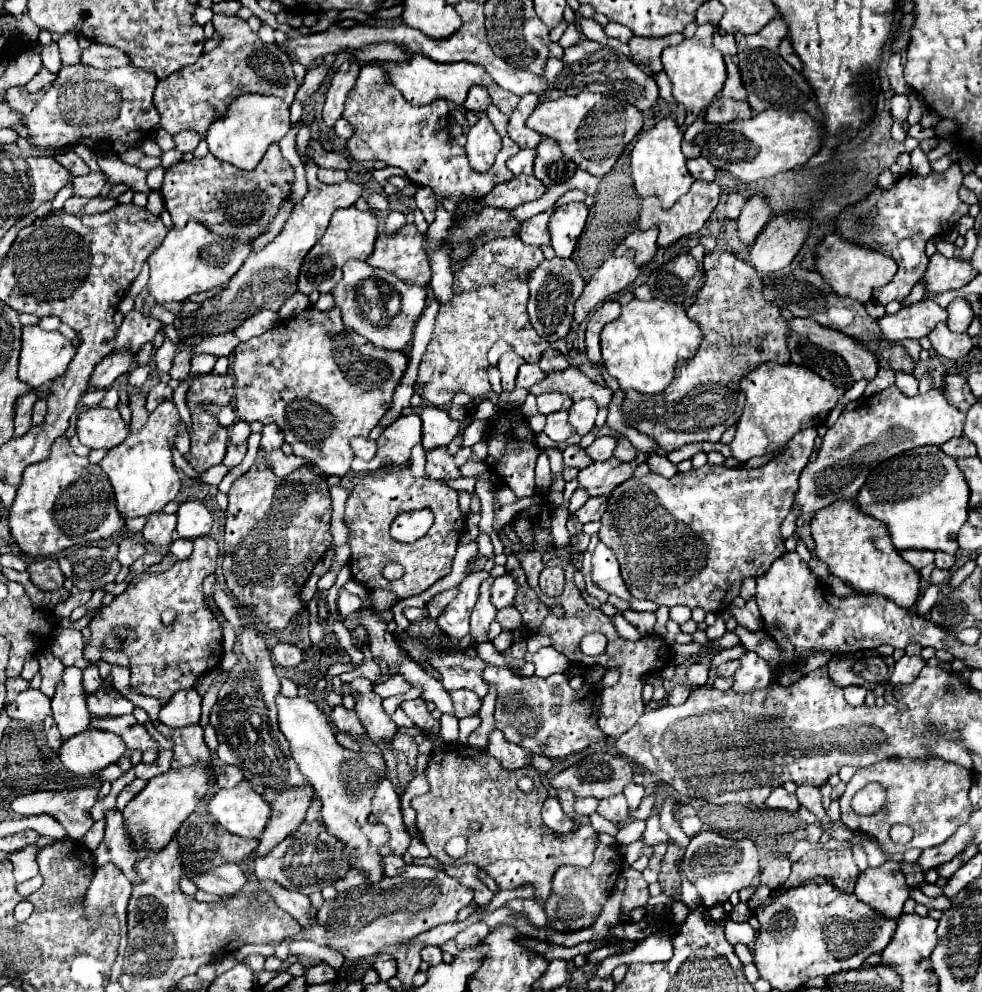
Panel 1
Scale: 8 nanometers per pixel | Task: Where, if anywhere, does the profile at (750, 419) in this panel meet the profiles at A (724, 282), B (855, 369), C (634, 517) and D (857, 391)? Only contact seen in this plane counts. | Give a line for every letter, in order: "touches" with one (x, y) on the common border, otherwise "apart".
A: touches (745, 375)
B: touches (819, 375)
C: touches (800, 431)
D: touches (841, 396)

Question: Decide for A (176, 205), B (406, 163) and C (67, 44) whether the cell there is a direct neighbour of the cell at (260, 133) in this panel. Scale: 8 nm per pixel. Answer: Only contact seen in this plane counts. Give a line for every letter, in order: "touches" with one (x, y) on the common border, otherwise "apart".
A: touches (238, 167)
B: apart
C: apart

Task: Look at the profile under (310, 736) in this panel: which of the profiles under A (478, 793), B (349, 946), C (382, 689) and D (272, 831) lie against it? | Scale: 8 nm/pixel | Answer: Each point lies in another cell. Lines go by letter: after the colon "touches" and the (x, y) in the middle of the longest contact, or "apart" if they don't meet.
A: apart
B: touches (376, 881)
C: apart
D: touches (311, 787)

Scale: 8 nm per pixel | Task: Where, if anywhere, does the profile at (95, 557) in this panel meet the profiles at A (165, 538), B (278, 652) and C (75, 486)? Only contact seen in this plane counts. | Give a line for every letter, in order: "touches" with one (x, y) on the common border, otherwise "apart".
A: apart
B: apart
C: touches (72, 546)

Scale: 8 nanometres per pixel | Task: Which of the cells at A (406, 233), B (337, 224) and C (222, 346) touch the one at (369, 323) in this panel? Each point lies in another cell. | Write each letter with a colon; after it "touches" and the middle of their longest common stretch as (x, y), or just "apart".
A: touches (394, 275)
B: touches (342, 271)
C: apart

